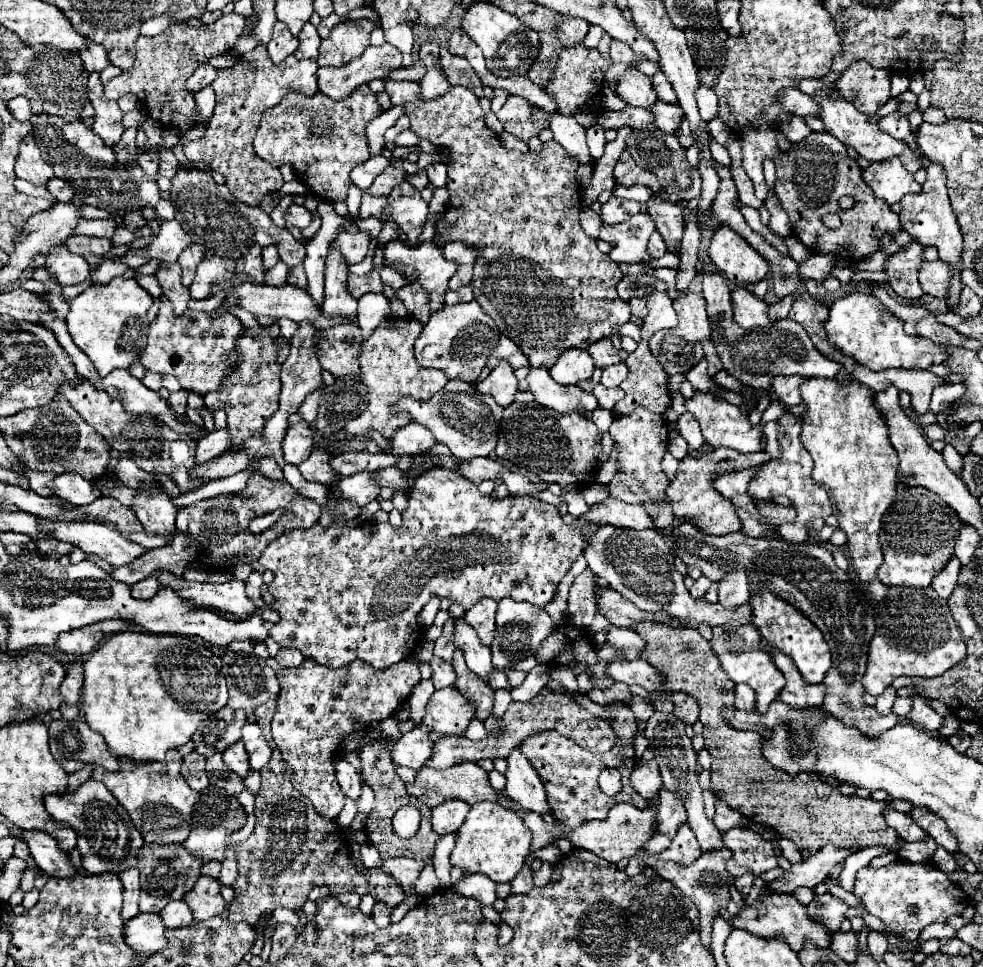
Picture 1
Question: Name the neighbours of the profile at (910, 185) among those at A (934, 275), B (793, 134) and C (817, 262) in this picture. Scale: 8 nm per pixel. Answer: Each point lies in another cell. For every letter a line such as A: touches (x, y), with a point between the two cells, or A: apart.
A: apart
B: apart
C: apart

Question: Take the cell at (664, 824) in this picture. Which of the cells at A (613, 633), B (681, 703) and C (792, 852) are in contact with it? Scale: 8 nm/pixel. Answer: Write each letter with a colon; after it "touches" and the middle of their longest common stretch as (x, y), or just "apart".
A: apart
B: apart
C: apart

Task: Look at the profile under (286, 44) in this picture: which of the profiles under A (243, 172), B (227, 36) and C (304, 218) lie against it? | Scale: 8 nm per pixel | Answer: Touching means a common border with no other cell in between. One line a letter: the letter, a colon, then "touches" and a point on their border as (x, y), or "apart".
A: touches (271, 58)
B: apart
C: apart

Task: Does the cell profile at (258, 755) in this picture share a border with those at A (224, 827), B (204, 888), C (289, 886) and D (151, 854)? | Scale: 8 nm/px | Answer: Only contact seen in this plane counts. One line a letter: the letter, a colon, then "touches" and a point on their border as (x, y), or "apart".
A: apart
B: apart
C: touches (265, 765)
D: apart

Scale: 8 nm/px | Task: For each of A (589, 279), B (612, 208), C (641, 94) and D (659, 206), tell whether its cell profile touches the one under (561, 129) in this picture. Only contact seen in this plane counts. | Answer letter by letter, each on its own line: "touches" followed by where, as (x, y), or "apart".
A: touches (565, 152)
B: apart
C: apart
D: apart

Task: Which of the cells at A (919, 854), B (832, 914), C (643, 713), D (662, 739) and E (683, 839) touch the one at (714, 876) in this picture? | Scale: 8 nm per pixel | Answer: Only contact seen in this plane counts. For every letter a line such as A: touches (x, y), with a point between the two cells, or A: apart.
A: apart
B: apart
C: apart
D: touches (714, 851)
E: touches (678, 863)

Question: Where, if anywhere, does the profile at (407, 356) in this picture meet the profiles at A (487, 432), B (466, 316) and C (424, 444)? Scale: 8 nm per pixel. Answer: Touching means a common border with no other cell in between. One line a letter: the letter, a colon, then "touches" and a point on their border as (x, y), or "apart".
A: touches (413, 397)
B: touches (418, 363)
C: touches (397, 429)

